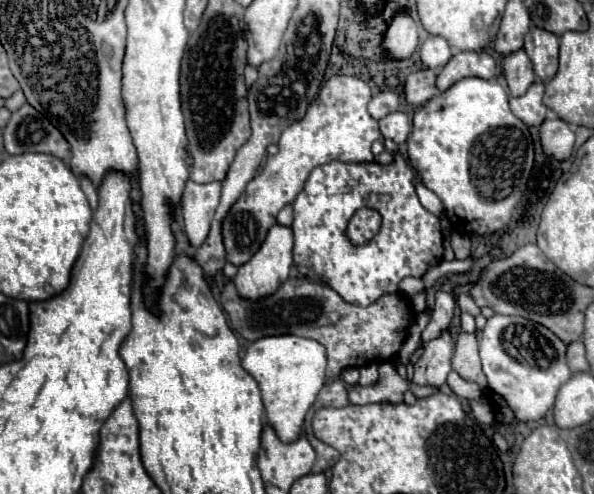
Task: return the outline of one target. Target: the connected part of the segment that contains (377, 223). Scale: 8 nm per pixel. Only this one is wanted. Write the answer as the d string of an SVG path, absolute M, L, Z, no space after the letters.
M363 207L353 213L349 219L349 225L345 229L345 235L353 245L367 245L381 227L381 215L375 209Z

